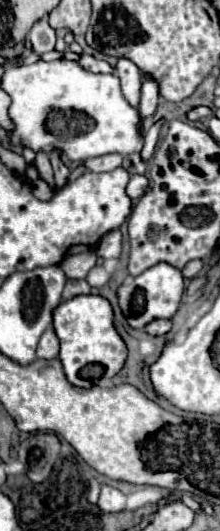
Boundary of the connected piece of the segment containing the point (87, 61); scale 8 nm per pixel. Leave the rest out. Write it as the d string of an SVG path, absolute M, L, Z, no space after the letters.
M83 54L83 56L79 58L79 64L81 64L85 70L89 70L89 72L105 72L105 74L111 74L111 72L113 72L113 66L111 66L109 62L97 60L97 58L89 56L89 54Z

